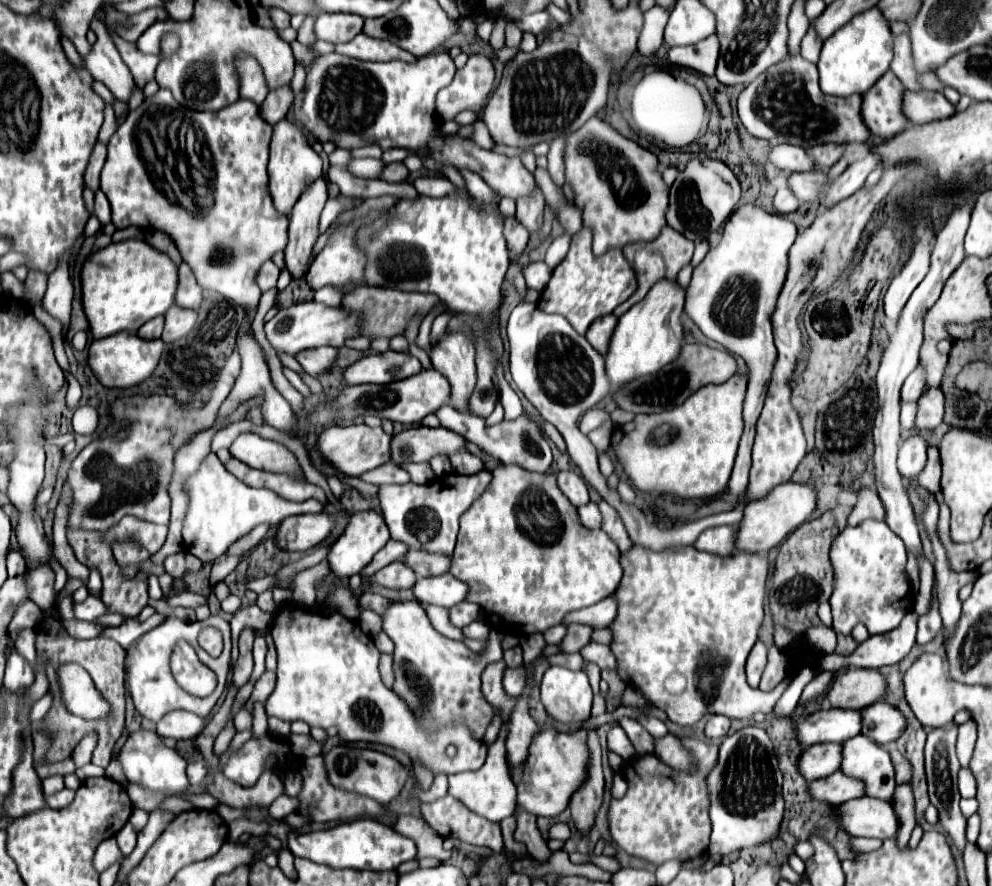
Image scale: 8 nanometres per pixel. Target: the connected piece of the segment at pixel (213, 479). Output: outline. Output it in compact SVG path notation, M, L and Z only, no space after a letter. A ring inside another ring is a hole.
M213 452L203 460L199 472L187 480L187 492L191 504L183 522L183 544L201 562L213 562L235 540L239 540L241 536L245 536L247 532L251 532L255 526L263 522L277 526L287 516L315 514L323 510L323 506L313 498L305 502L289 502L271 490L245 486L231 472L227 472L227 468Z

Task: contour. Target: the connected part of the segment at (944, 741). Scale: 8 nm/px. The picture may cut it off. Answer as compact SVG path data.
M933 728L927 734L927 744L925 744L925 772L927 772L927 784L929 784L929 798L931 804L939 810L939 824L941 828L955 840L955 844L963 850L965 848L965 824L967 820L963 818L959 810L959 788L957 788L957 774L959 774L959 760L955 754L955 740L957 740L957 728Z

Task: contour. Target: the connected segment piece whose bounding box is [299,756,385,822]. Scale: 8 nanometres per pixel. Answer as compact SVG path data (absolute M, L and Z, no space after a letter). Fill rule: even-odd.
M323 756L303 760L301 774L303 774L303 790L299 794L299 802L301 802L299 814L311 816L313 822L331 822L331 820L339 820L339 818L353 820L353 818L361 818L361 816L383 816L385 814L385 808L381 804L377 804L373 798L333 786L327 778Z

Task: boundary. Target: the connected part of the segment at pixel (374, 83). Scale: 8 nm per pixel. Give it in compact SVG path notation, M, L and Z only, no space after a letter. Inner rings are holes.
M337 52L325 54L317 58L307 74L305 92L303 92L303 108L301 108L301 96L295 98L295 118L321 142L333 140L339 148L353 150L361 148L365 144L377 144L381 150L391 148L405 148L413 150L419 158L431 158L439 164L453 166L457 170L471 170L479 174L499 196L517 198L525 196L535 188L533 174L521 164L519 158L509 158L503 154L497 154L493 150L481 148L471 138L461 138L459 134L441 134L441 120L437 118L435 98L440 89L451 84L455 76L455 64L449 58L449 54L429 54L417 60L417 64L407 64L401 60L393 62L361 62L353 60L349 56L341 56Z

